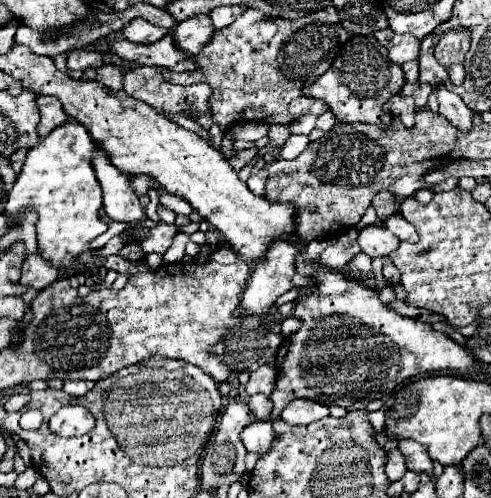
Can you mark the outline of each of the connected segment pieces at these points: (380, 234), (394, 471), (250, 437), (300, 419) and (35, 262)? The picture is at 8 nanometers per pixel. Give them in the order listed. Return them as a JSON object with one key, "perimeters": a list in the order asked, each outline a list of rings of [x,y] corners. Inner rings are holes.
{"perimeters":[[[[369,225],[361,229],[357,241],[361,245],[361,251],[371,259],[385,257],[399,247],[399,239],[393,233],[389,233],[389,229],[383,229],[379,225]]],[[[397,449],[389,451],[389,461],[387,461],[387,467],[385,467],[389,481],[399,481],[399,477],[403,477],[403,471],[407,471],[403,455]]],[[[255,421],[247,425],[241,433],[241,441],[251,453],[267,453],[275,441],[275,433],[271,421]]],[[[295,399],[285,407],[281,419],[287,421],[289,425],[307,425],[307,423],[323,419],[327,415],[329,415],[327,405],[319,405],[315,401],[307,401],[307,399]]],[[[33,253],[25,259],[21,271],[21,285],[33,287],[35,291],[45,289],[59,277],[59,269],[51,267],[39,253]]]]}

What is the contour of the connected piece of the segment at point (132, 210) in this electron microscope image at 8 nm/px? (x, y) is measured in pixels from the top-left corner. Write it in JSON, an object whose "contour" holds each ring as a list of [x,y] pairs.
{"contour":[[[99,147],[93,157],[93,169],[103,189],[105,213],[113,221],[123,221],[131,225],[139,219],[145,219],[145,211],[139,205],[139,197],[135,197],[131,189],[131,175],[125,175],[123,171],[115,169],[115,165],[107,161],[107,153],[103,153],[103,149]]]}

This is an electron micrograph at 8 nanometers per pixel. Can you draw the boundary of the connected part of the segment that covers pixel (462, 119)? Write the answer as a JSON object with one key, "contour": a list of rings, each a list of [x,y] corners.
{"contour":[[[439,85],[435,89],[435,95],[439,99],[439,113],[445,115],[451,121],[451,125],[455,125],[459,131],[471,131],[473,111],[463,103],[463,99],[447,91],[445,85]]]}

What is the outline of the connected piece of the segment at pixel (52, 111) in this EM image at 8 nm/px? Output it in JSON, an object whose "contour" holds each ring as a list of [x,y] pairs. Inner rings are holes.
{"contour":[[[37,97],[37,105],[41,111],[41,123],[37,127],[39,137],[47,137],[55,127],[67,123],[67,113],[63,113],[63,107],[59,105],[57,97]]]}

